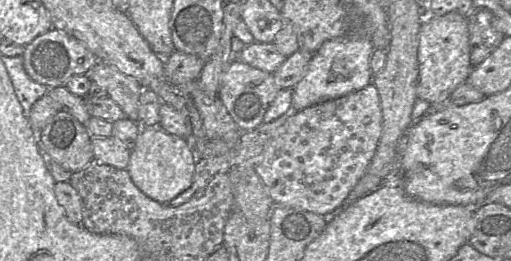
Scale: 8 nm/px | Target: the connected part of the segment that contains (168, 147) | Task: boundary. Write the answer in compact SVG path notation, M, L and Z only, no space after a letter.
M159 126L141 127L135 146L131 149L126 170L133 183L146 196L157 202L169 202L192 184L196 167L195 157L187 140L172 135Z

